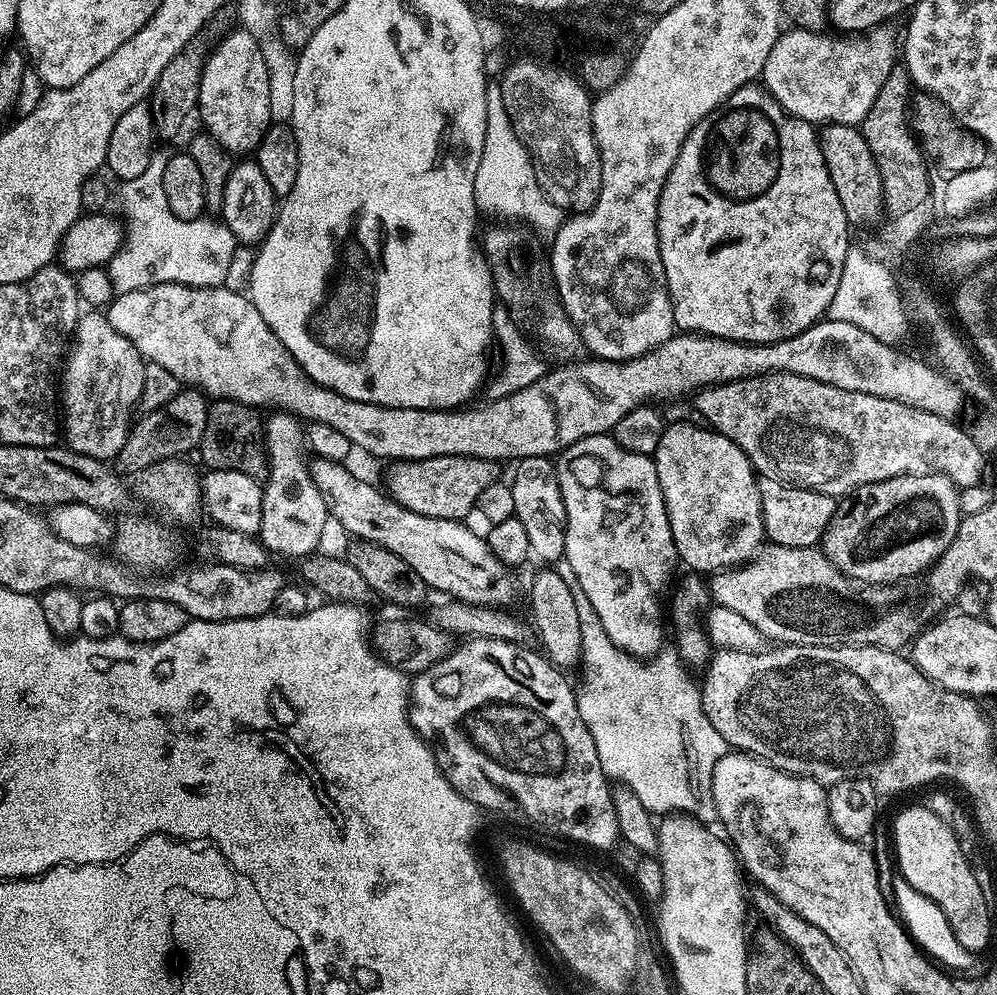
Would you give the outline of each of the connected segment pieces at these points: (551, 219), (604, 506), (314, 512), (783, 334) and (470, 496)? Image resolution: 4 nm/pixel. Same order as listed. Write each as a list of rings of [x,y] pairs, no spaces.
[[[492,82],[488,86],[488,101],[486,102],[486,142],[482,146],[482,162],[478,162],[478,170],[474,174],[474,198],[476,207],[481,213],[488,216],[501,216],[501,221],[516,222],[521,220],[533,233],[548,232],[554,234],[564,223],[566,213],[564,209],[558,207],[556,203],[542,190],[538,178],[534,174],[534,166],[530,154],[524,148],[524,143],[514,134],[514,126],[504,109],[502,102],[502,90],[499,83]]]
[[[605,434],[574,442],[555,457],[554,465],[566,510],[563,559],[568,560],[570,570],[574,570],[575,587],[586,594],[608,636],[621,649],[641,658],[655,655],[665,643],[666,612],[660,609],[660,595],[668,579],[670,584],[672,571],[678,565],[662,490],[658,486],[655,459],[623,449],[612,434]]]
[[[279,410],[264,420],[264,442],[268,449],[268,478],[263,485],[264,497],[260,511],[258,539],[273,557],[313,555],[324,536],[324,527],[330,524],[328,507],[314,486],[309,463],[300,453],[306,432],[301,421],[288,412]]]
[[[759,83],[741,85],[729,96],[725,96],[721,103],[688,131],[688,136],[681,142],[676,161],[660,190],[660,200],[656,206],[656,234],[668,283],[668,297],[672,299],[676,328],[688,334],[717,336],[743,344],[773,344],[802,334],[827,313],[831,299],[838,290],[837,276],[850,249],[848,231],[850,225],[842,210],[842,202],[838,202],[834,182],[830,182],[817,129],[807,120],[800,120],[785,112],[783,106],[768,93],[768,89]]]
[[[469,456],[398,460],[391,467],[386,491],[393,500],[397,500],[406,510],[414,510],[430,518],[447,520],[463,521],[464,515],[475,509],[478,494],[482,494],[486,486],[495,484],[501,479],[501,465],[497,461]]]

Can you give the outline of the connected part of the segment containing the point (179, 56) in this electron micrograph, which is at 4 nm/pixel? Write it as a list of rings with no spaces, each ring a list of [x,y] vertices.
[[[195,38],[186,42],[172,58],[166,62],[166,70],[158,74],[156,85],[150,93],[150,107],[152,109],[152,123],[155,131],[160,132],[170,140],[187,142],[198,135],[201,127],[200,110],[196,107],[198,90],[204,63],[208,61],[208,54],[214,47],[213,41]]]

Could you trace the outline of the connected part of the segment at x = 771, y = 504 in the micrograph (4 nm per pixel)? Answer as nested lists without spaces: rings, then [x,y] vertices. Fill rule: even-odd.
[[[771,478],[761,479],[758,485],[764,535],[771,543],[791,548],[815,548],[821,543],[830,518],[836,513],[837,501],[833,497]]]

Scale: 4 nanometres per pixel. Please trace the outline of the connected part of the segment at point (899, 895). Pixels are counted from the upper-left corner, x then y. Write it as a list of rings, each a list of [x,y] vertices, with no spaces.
[[[877,821],[872,835],[872,853],[876,860],[876,869],[879,872],[879,878],[882,882],[888,882],[892,879],[892,890],[895,898],[892,898],[895,909],[897,910],[901,923],[904,924],[908,934],[917,944],[921,951],[924,951],[931,959],[940,963],[943,967],[953,970],[966,970],[973,966],[976,960],[975,953],[969,952],[964,946],[960,946],[957,939],[954,938],[954,932],[950,929],[950,924],[946,922],[946,916],[941,908],[926,898],[918,890],[914,890],[904,876],[896,874],[894,863],[894,842],[891,836],[891,827],[884,821]]]

